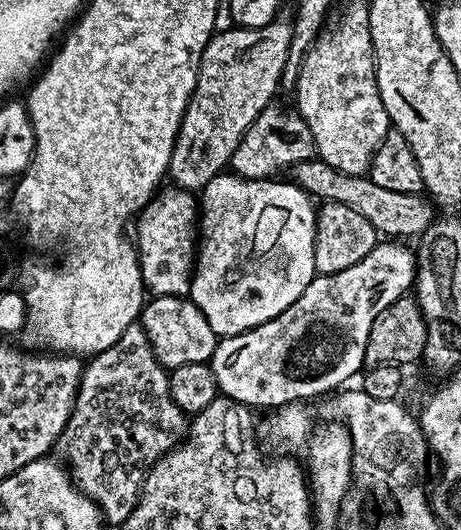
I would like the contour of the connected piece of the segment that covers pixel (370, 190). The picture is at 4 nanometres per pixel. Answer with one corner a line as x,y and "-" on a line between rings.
320,158
304,160
296,164
293,175
295,175
293,176
294,183
300,185
314,199
351,206
367,218
380,235
387,238
420,237
437,218
436,207
428,197
420,193
402,194
398,191
386,190
383,186
376,185
366,175
343,174
342,171
335,170
333,166
329,166

